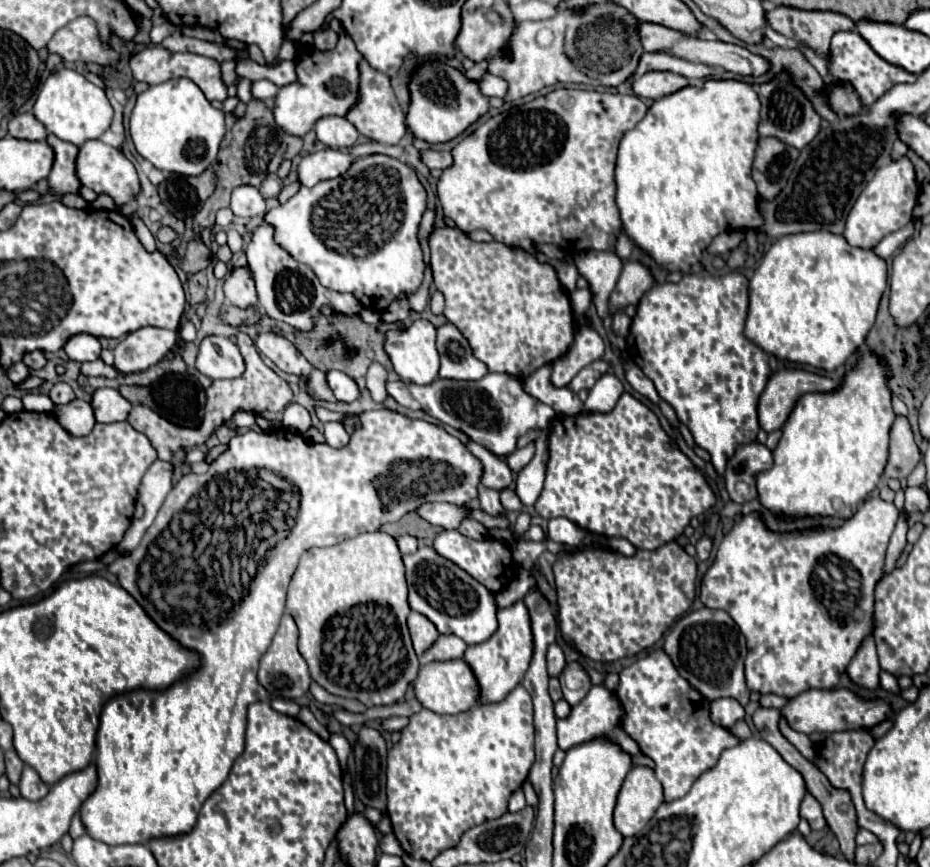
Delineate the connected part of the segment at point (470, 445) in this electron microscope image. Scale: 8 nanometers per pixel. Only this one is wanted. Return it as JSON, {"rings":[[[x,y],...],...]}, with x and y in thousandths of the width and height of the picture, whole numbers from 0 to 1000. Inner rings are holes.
{"rings":[[[502,510],[502,519],[519,535],[519,549],[517,549],[519,561],[532,563],[534,567],[539,567],[549,558],[549,542],[541,531],[537,531],[534,526],[528,526],[528,521],[524,521],[519,514],[511,510]]]}

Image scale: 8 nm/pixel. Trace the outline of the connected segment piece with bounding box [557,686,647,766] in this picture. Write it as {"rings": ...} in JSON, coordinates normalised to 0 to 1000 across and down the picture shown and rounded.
{"rings":[[[638,791],[633,796],[633,800],[620,812],[614,817],[612,826],[605,828],[605,830],[599,830],[599,854],[601,854],[601,863],[605,865],[612,865],[620,858],[627,858],[627,856],[633,856],[633,854],[640,854],[640,851],[648,851],[655,854],[655,856],[661,856],[668,860],[670,867],[674,867],[678,872],[678,879],[681,884],[694,884],[696,881],[696,874],[687,867],[687,860],[683,858],[683,854],[678,854],[668,840],[663,840],[666,835],[661,835],[661,830],[666,830],[666,814],[661,814],[661,803],[657,803],[657,798],[651,794],[651,791]]]}

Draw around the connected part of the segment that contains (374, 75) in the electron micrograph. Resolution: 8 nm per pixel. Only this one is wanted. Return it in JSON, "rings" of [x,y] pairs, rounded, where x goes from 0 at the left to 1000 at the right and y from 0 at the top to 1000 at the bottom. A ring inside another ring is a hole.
{"rings":[[[392,69],[390,74],[386,74],[386,81],[388,81],[388,111],[386,111],[386,120],[382,120],[382,125],[377,125],[377,129],[371,134],[390,157],[403,161],[403,164],[410,164],[410,166],[429,166],[431,159],[435,157],[438,152],[438,143],[435,143],[435,129],[431,127],[425,108],[423,108],[423,101],[420,101],[420,95],[418,95],[418,88],[412,88],[412,83],[405,83],[401,81]]]}

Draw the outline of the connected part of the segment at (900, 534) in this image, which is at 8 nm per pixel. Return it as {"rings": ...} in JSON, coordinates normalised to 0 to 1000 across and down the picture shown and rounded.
{"rings":[[[967,597],[965,609],[962,609],[962,614],[960,614],[960,618],[958,618],[958,625],[956,625],[956,630],[954,630],[954,644],[952,644],[952,653],[949,653],[952,664],[954,664],[954,662],[958,662],[958,657],[962,655],[965,644],[969,641],[969,637],[971,637],[973,627],[975,627],[973,616],[975,616],[975,602],[973,602],[971,597]]]}

